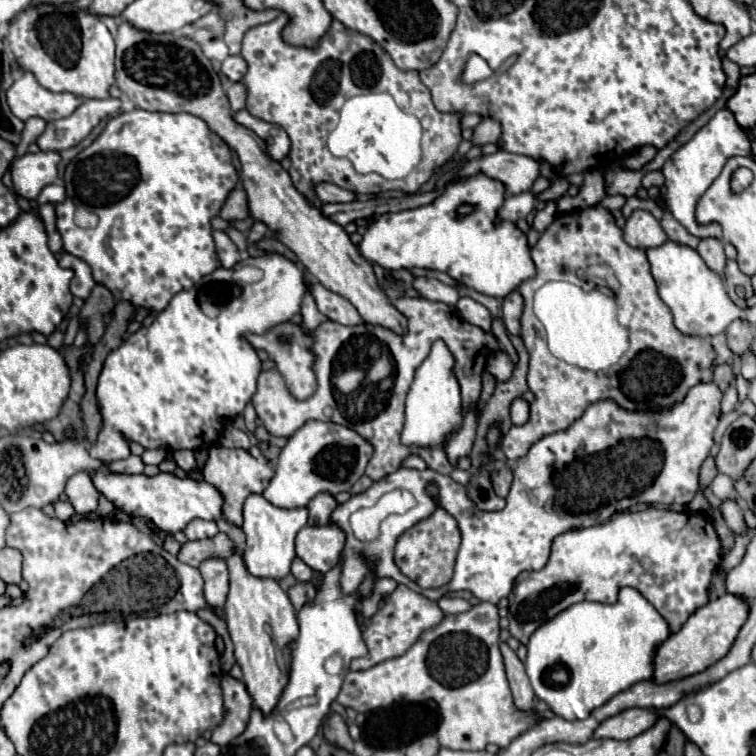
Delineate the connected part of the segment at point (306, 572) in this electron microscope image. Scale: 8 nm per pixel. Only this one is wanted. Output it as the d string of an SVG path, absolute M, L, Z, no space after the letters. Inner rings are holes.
M295 558L295 560L293 560L293 564L291 564L291 572L293 572L295 580L299 580L299 582L311 580L311 576L313 576L313 570L311 570L301 558Z

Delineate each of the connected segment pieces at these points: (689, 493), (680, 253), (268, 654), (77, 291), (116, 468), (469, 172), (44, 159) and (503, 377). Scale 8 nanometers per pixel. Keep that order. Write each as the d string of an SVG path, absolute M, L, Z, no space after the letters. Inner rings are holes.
M701 382L697 386L693 386L685 400L681 400L681 404L673 404L673 408L669 408L669 412L625 412L625 408L617 408L617 404L613 404L613 400L599 400L589 404L589 408L585 410L585 414L581 416L581 420L577 420L575 424L571 424L567 430L563 432L555 432L549 434L545 438L541 438L537 444L531 446L531 450L521 456L515 462L513 474L513 486L511 492L507 496L507 506L501 512L483 512L479 510L467 496L465 486L453 482L449 476L437 474L435 470L427 468L423 472L413 470L413 468L399 468L397 472L373 482L373 486L361 494L351 496L347 502L339 504L333 510L331 520L337 522L345 534L347 534L347 544L343 550L343 572L341 572L341 588L347 594L357 592L359 584L365 580L365 576L369 574L369 568L365 566L365 560L379 560L375 564L375 576L391 576L395 578L399 584L409 586L411 590L427 596L427 598L441 598L447 592L459 592L459 590L469 590L473 592L479 600L483 602L491 602L497 604L501 598L509 596L515 578L525 572L525 570L541 570L547 560L549 560L549 552L551 552L551 542L557 534L563 534L571 528L585 528L585 526L595 526L601 524L603 520L611 518L615 512L623 512L629 510L631 506L637 504L645 504L645 502L661 502L661 504L689 504L695 496L695 492L699 490L699 468L703 464L703 460L709 456L709 450L713 446L713 434L717 428L721 416L721 390L717 388L715 382ZM599 452L609 452L615 454L613 462L609 464L609 468L587 468L587 466L573 466L577 460L589 456L589 454L599 454ZM435 484L437 486L437 504L441 504L441 508L445 508L451 516L455 516L459 530L461 530L461 546L459 546L459 554L457 554L457 564L455 564L455 572L449 584L441 586L441 588L419 588L417 584L413 584L411 580L407 580L407 576L401 576L401 570L397 568L395 560L393 560L393 548L397 538L411 528L413 524L417 524L419 520L425 520L427 516L431 516L431 512L435 510L435 504L423 504L423 490ZM391 490L407 490L415 496L417 506L407 510L405 514L391 514L389 518L385 518L381 522L379 528L379 536L373 542L361 542L353 536L351 526L349 526L349 516L353 512L357 512L363 506L373 506L385 492Z
M665 240L665 244L657 248L647 248L645 252L651 264L651 274L659 288L659 296L671 308L675 326L683 334L691 336L721 334L733 322L733 318L741 316L743 308L737 308L729 300L723 286L723 278L717 276L717 272L713 272L693 248L673 240Z
M235 548L233 556L227 558L229 566L229 594L225 602L225 620L235 644L235 658L243 670L243 682L253 698L253 708L269 714L289 680L291 650L287 644L299 634L297 614L277 580L265 580L249 574L245 568L241 548Z
M61 254L59 256L59 266L61 268L69 268L75 272L73 280L71 280L71 294L81 298L81 300L87 300L93 286L95 286L95 280L91 276L91 268L87 262L83 262L81 258L73 256L73 254Z
M127 456L125 460L117 460L117 462L111 462L109 464L109 470L111 472L123 472L123 474L141 474L143 472L143 460L141 456Z
M497 150L495 154L469 160L469 164L461 170L459 178L473 176L477 172L501 180L507 186L507 192L521 194L529 192L533 182L539 178L539 162L529 156Z
M27 152L11 162L13 188L19 196L35 200L39 192L57 178L57 164L61 162L59 152Z
M495 352L495 356L487 364L487 372L491 372L499 382L507 382L511 378L511 372L513 372L513 362L507 354Z

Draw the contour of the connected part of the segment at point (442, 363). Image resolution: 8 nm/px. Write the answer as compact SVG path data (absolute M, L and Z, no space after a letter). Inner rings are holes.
M437 340L417 368L415 380L407 394L405 402L405 426L401 432L401 444L413 448L435 448L445 446L453 432L463 426L463 408L461 408L461 386L457 384L457 376L453 372L455 360L443 340Z

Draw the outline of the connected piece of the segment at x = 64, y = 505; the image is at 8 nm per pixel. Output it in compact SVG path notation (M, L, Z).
M65 500L55 502L55 518L59 518L59 520L69 520L73 514L75 514L75 510L73 510L71 502L65 502Z

